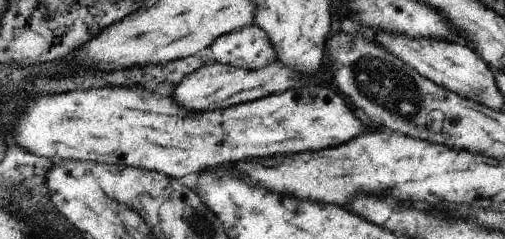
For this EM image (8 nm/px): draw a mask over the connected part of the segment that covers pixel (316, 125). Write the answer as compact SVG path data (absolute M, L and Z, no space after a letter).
M321 85L296 87L213 111L189 111L170 96L142 88L78 90L30 98L30 114L26 110L18 120L20 144L38 156L126 164L174 178L244 158L322 150L371 129L341 93Z

